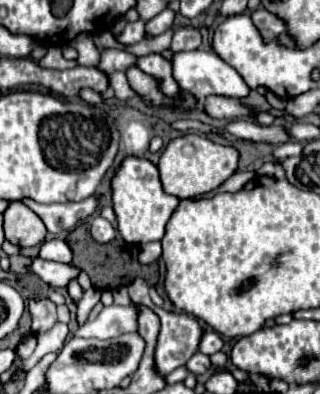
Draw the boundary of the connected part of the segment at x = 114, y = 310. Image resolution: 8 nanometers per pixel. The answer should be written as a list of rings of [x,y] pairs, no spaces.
[[[110,305],[100,311],[94,321],[84,323],[76,335],[92,335],[96,339],[112,339],[124,333],[138,331],[138,307],[136,305]]]

